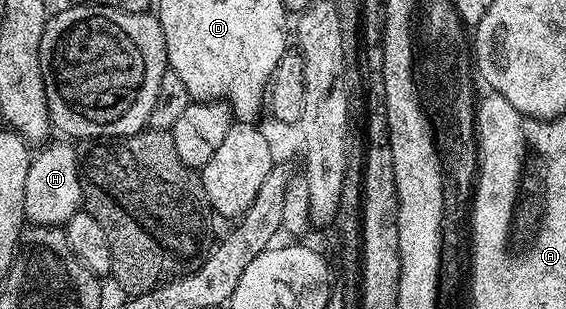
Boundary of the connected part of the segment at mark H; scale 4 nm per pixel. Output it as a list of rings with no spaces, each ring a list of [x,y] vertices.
[[[49,141],[31,155],[26,172],[24,216],[33,226],[63,227],[81,209],[84,193],[80,187],[80,164],[71,141]]]

